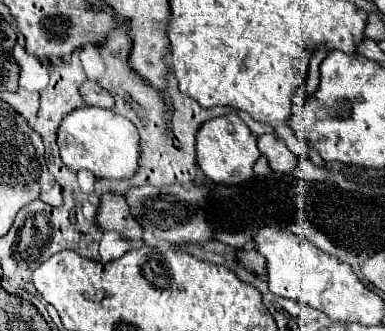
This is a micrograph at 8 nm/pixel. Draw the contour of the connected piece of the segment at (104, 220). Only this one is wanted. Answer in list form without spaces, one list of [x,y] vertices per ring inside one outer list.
[[[105,193],[101,197],[99,209],[97,209],[97,225],[103,231],[117,231],[121,233],[125,239],[141,239],[143,231],[141,225],[131,217],[129,209],[127,209],[127,201],[123,195],[117,193]]]

